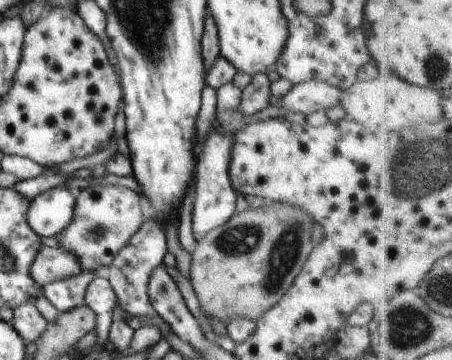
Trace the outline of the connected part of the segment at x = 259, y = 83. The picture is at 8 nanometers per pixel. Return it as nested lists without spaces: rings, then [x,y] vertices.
[[[256,73],[252,75],[251,83],[242,90],[239,111],[247,117],[253,117],[271,105],[271,96],[271,81],[267,78],[267,73]]]

